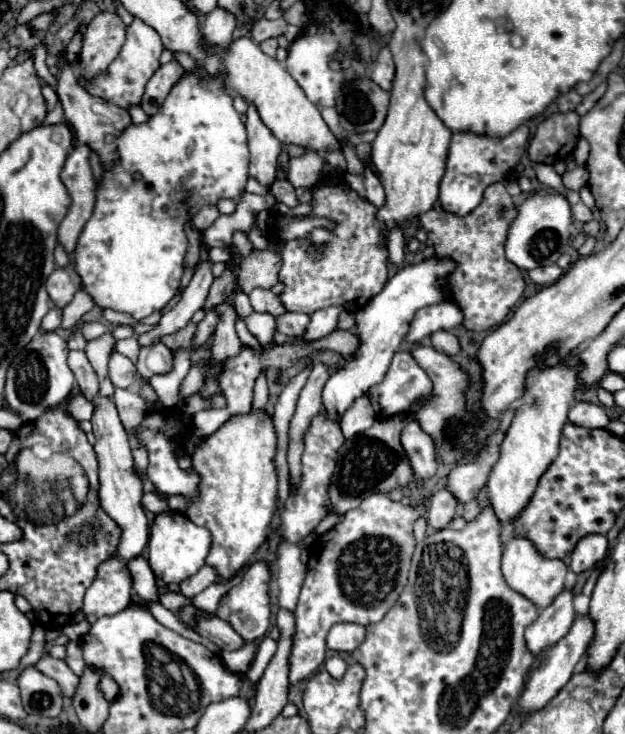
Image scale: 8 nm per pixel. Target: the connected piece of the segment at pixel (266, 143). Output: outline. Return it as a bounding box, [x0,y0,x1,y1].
[246,105,305,185]

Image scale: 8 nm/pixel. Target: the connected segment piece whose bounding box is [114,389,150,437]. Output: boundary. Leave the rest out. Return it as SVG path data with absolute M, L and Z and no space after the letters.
M116 389L114 393L114 403L118 407L118 413L120 413L120 421L124 423L124 429L130 437L132 431L136 431L136 423L140 423L140 419L144 419L144 415L148 413L148 403L144 403L142 395L138 393L132 393L128 389Z

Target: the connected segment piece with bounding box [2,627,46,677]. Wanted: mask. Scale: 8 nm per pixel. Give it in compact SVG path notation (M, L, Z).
M34 627L32 641L30 641L30 649L28 649L28 653L26 653L26 655L24 655L24 659L22 659L22 667L18 667L18 669L16 669L16 671L12 671L12 673L4 673L2 677L6 677L6 675L18 677L18 675L20 675L20 671L22 671L26 665L36 663L36 661L42 657L42 653L44 653L44 643L46 643L44 635L46 635L46 631L44 631L42 627Z

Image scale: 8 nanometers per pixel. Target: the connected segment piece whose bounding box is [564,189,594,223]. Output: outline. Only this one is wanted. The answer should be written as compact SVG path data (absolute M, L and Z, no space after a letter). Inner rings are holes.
M566 189L566 193L564 195L568 195L568 201L570 201L570 207L572 207L572 215L574 215L574 219L576 221L580 221L580 223L588 223L594 215L592 215L592 211L580 201L580 197L578 197L578 193L574 193L574 191L568 191Z

